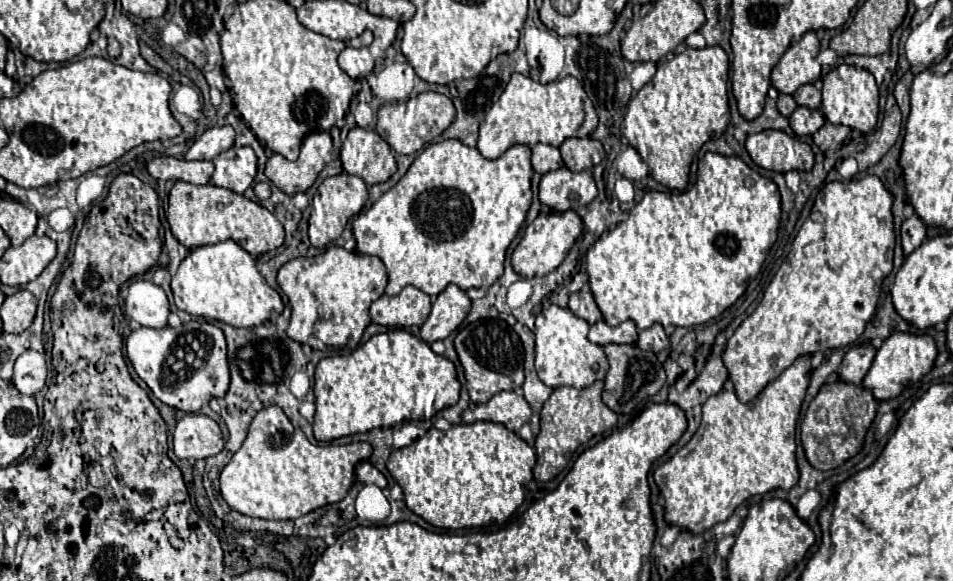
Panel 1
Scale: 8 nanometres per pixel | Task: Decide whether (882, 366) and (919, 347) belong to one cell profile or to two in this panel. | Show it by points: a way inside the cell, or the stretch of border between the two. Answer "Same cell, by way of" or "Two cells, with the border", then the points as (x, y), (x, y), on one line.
Same cell, by way of (887, 348), (916, 340)

